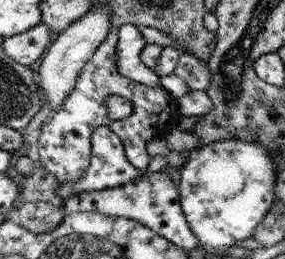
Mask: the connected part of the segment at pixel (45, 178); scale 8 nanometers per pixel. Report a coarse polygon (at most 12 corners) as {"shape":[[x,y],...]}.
{"shape":[[33,158],[20,203],[57,201],[55,177]]}

